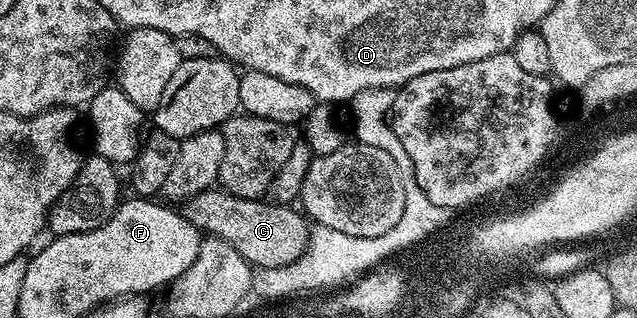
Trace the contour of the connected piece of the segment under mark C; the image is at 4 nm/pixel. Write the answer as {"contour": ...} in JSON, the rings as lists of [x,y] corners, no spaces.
{"contour":[[[214,187],[196,193],[194,197],[184,198],[182,205],[185,206],[180,206],[179,212],[196,229],[210,237],[218,237],[231,246],[236,256],[242,257],[256,268],[279,268],[291,264],[299,259],[308,245],[311,227],[306,214],[296,208],[293,210],[293,207],[285,203],[240,197]]]}

